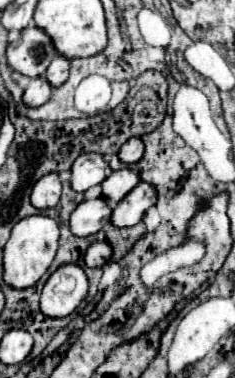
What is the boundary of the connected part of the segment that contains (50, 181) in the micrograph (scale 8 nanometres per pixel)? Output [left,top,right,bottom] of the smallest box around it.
[31,172,61,210]

